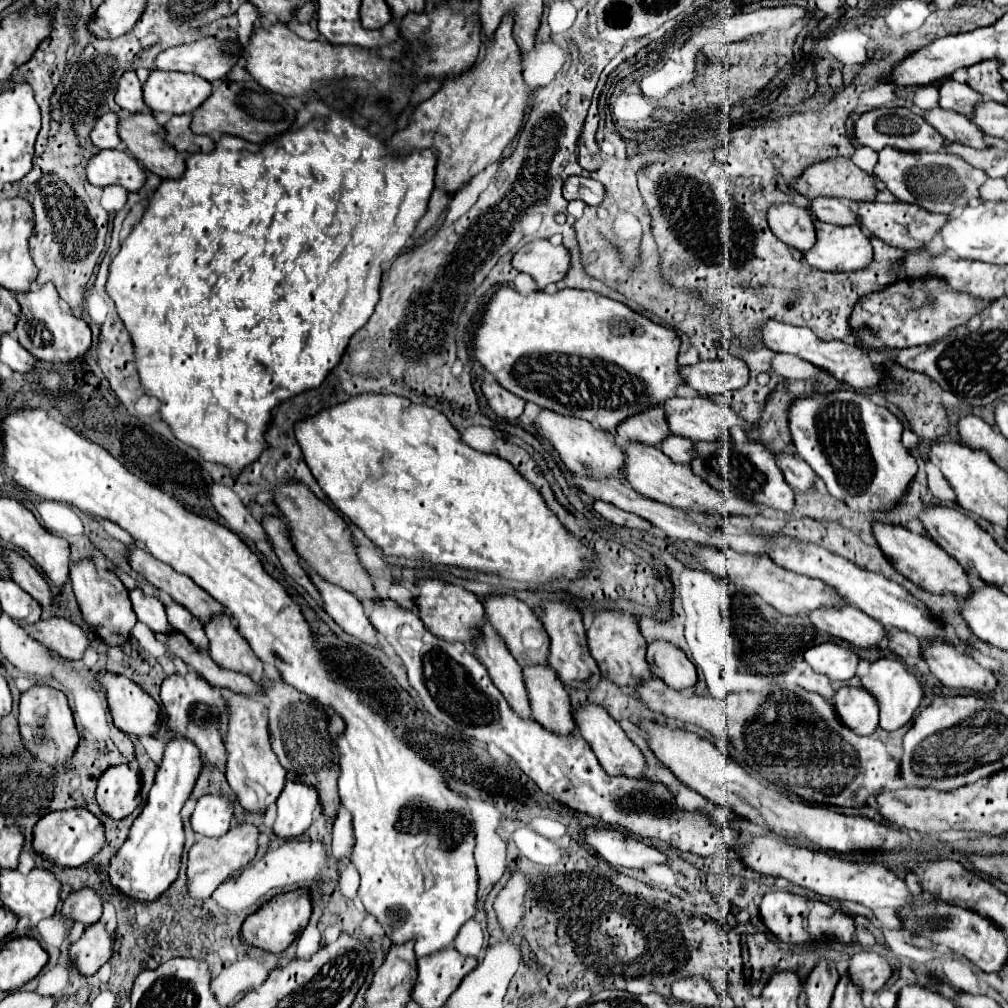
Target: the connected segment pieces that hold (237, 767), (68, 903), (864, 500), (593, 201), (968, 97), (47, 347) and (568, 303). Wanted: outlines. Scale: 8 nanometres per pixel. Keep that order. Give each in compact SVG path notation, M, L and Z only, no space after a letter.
M228 693L228 709L230 709L230 723L228 723L228 737L226 737L226 779L248 813L266 813L286 781L286 771L280 767L272 747L270 747L270 731L268 731L268 715L262 701L256 697L246 697L240 693Z
M82 889L70 895L68 899L64 899L62 915L90 927L102 915L102 897L98 897L92 889Z
M834 391L824 397L800 399L792 405L790 411L790 431L796 453L814 469L814 473L826 483L826 489L832 497L844 501L858 513L868 511L892 511L898 503L904 501L910 481L916 475L916 459L902 443L904 425L892 415L886 407L874 405L854 391Z
M568 177L564 183L564 199L580 199L586 205L600 205L604 201L606 189L600 181L590 179L590 177Z
M946 79L940 87L940 107L952 109L966 117L972 117L976 103L982 101L982 95L974 91L966 83L958 83L954 79Z
M46 283L42 287L32 287L28 293L18 293L18 303L22 307L16 335L24 349L28 349L38 361L42 363L70 363L82 355L88 353L92 343L90 327L84 319L76 319L74 315L68 315L58 305L58 293L52 283Z
M502 287L490 299L488 309L484 313L484 319L482 319L482 325L480 325L478 333L476 333L476 341L474 341L476 359L482 363L484 369L488 369L494 375L494 379L504 389L508 389L510 393L516 393L524 401L532 401L532 403L536 403L536 405L540 405L544 409L556 411L560 415L570 415L570 417L584 419L584 421L600 427L602 431L614 431L628 417L634 417L640 411L652 409L656 405L662 405L666 399L676 395L676 389L680 385L684 385L684 377L680 375L680 367L678 367L678 361L676 361L678 349L680 349L680 337L678 337L678 333L674 329L650 321L648 317L632 311L628 305L624 305L620 301L608 299L608 297L604 297L600 293L594 293L594 291L582 291L582 289L560 289L560 291L554 291L554 293L536 291L536 293L530 293L530 295L524 297L524 295L520 295L518 291L514 291L510 287Z

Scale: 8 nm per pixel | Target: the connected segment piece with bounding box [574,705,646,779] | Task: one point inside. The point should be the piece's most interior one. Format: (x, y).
(617, 754)

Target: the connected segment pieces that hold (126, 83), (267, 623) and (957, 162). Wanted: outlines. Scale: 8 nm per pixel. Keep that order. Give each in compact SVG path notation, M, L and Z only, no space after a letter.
M126 71L118 83L116 103L130 113L148 113L148 105L142 99L142 83L134 71Z
M14 411L2 421L2 431L4 459L6 465L14 469L14 481L18 485L26 487L42 499L74 505L92 519L108 519L126 529L134 537L134 541L146 547L150 555L168 563L178 573L188 575L218 603L228 607L228 615L232 617L240 635L252 645L252 651L264 663L274 665L288 685L316 697L322 705L328 705L342 715L342 719L346 721L346 729L336 739L336 747L340 751L338 789L342 807L352 813L356 833L356 845L350 863L360 873L358 899L364 905L366 913L376 917L394 945L414 941L418 959L450 947L460 927L476 913L476 841L470 807L466 801L460 801L454 793L450 793L440 771L430 767L428 761L424 761L416 751L412 751L400 737L392 733L388 721L384 721L366 703L362 703L354 691L328 675L322 655L314 645L310 625L306 623L300 607L294 605L286 589L264 571L258 557L242 543L242 539L234 531L214 523L212 519L204 519L186 511L174 497L130 473L106 449L78 435L68 425L50 417L46 411Z
M886 147L880 151L878 165L874 169L874 175L900 199L906 203L916 203L932 213L952 213L958 205L968 205L968 201L976 195L978 189L984 185L988 175L980 169L974 171L972 165L968 165L958 155L950 153L904 153L904 151L892 151L892 147Z

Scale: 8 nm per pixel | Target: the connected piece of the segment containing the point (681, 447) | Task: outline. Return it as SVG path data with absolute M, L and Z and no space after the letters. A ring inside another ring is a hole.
M670 435L670 439L664 439L660 443L660 451L664 451L674 463L680 465L690 465L696 459L696 447L688 439L680 439L676 435Z

